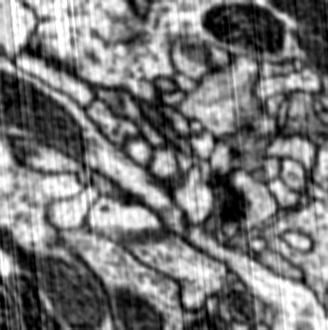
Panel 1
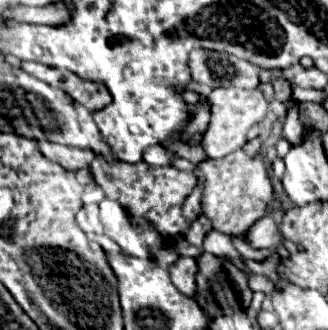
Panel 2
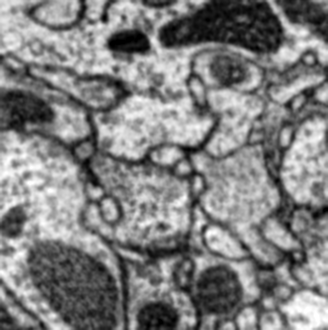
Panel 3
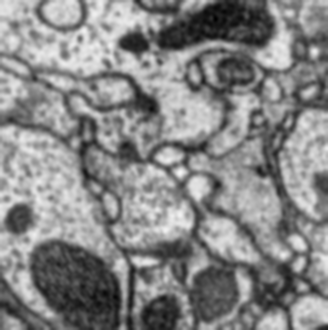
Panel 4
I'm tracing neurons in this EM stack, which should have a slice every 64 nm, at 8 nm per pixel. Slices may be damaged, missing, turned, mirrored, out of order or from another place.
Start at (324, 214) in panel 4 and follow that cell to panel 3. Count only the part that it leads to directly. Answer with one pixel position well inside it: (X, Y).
(313, 177)

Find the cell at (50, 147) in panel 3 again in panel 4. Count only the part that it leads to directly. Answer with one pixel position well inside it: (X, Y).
(55, 250)

